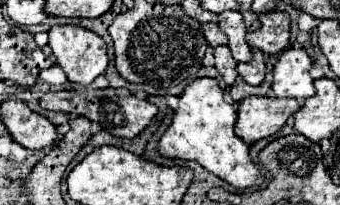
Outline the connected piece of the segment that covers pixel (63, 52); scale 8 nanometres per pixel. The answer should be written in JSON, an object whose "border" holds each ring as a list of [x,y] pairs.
{"border":[[[53,26],[49,48],[69,82],[75,84],[89,86],[109,64],[103,38],[81,26]]]}

